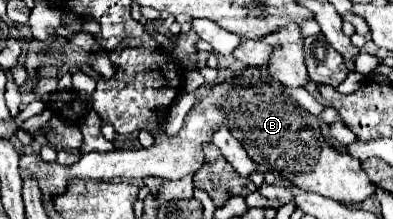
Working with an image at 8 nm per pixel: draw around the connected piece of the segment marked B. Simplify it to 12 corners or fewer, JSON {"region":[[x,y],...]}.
{"region":[[260,67],[214,85],[178,135],[62,167],[20,155],[42,195],[74,179],[182,179],[224,123],[302,191],[360,203],[376,185]]}

